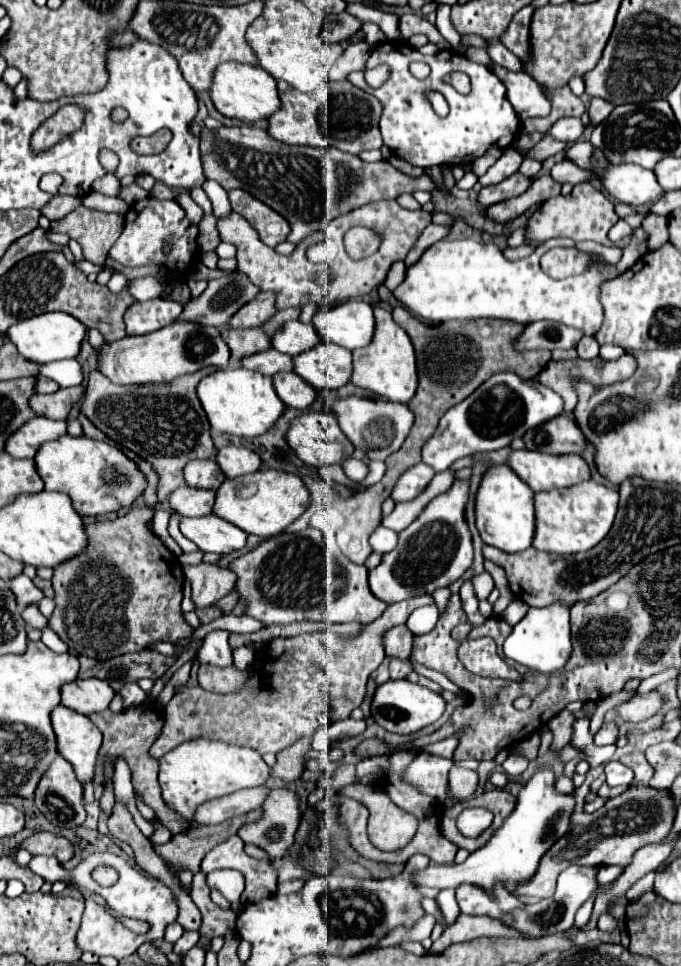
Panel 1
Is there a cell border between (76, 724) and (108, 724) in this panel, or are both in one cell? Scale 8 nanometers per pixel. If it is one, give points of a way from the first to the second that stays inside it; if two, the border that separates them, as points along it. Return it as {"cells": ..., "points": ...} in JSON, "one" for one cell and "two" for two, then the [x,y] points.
{"cells":"two","points":[[88,716],[88,719],[98,727],[99,732],[102,732],[103,735],[102,746],[98,751],[94,778],[91,778],[91,781]]}

